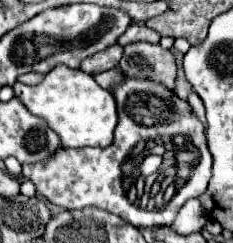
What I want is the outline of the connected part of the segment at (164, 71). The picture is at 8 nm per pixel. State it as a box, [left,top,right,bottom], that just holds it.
[120,42,176,90]

